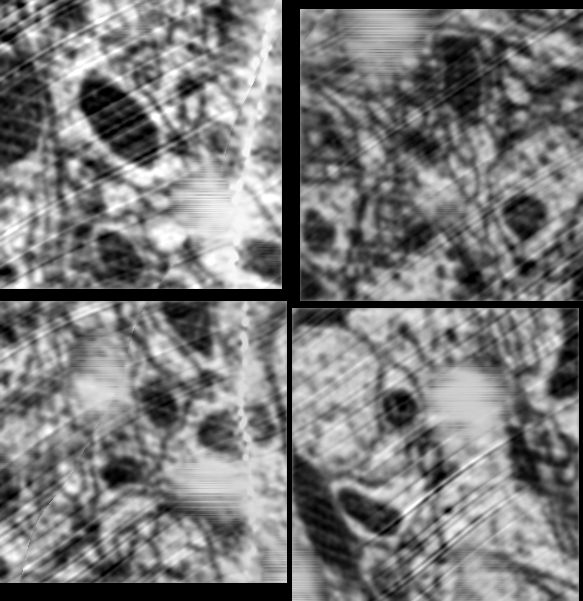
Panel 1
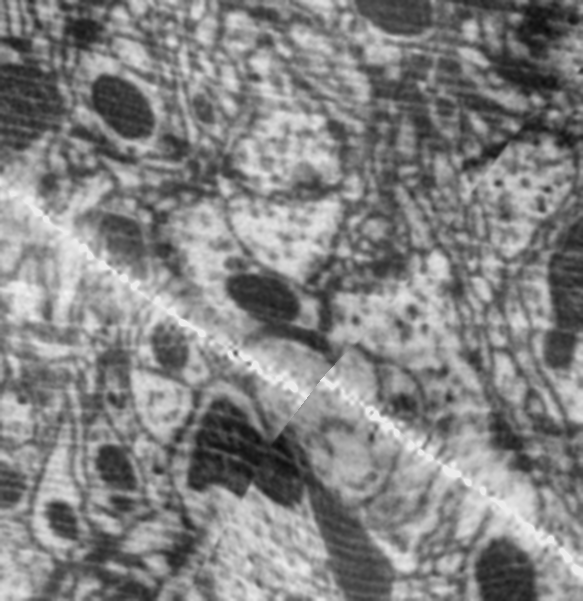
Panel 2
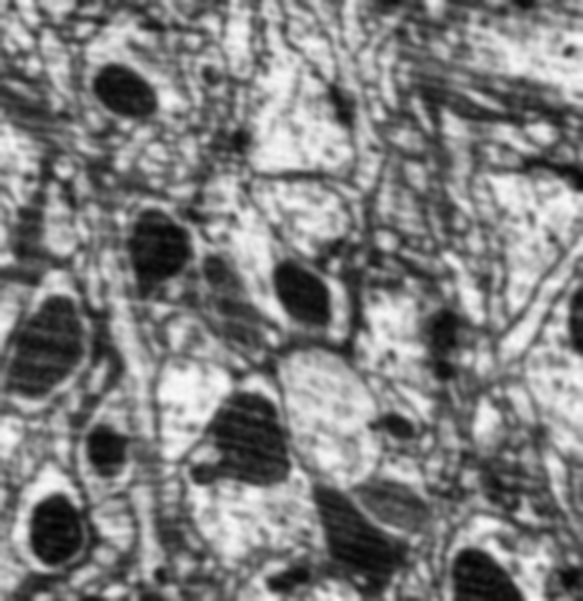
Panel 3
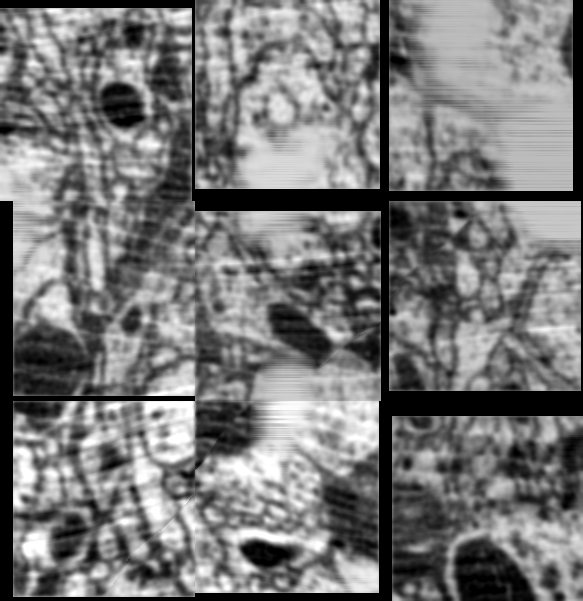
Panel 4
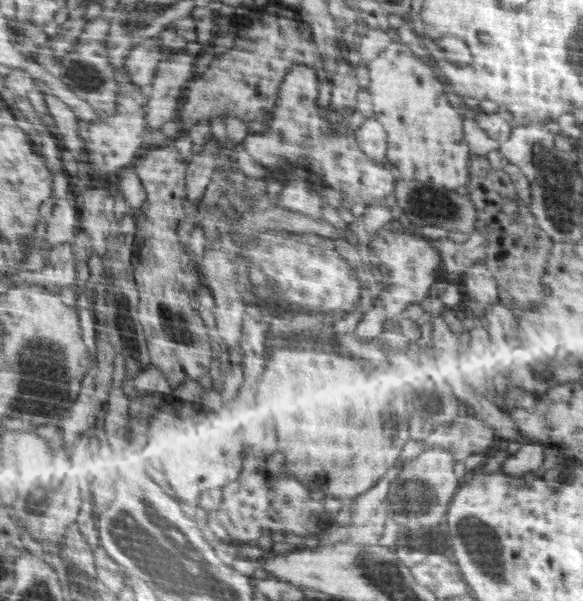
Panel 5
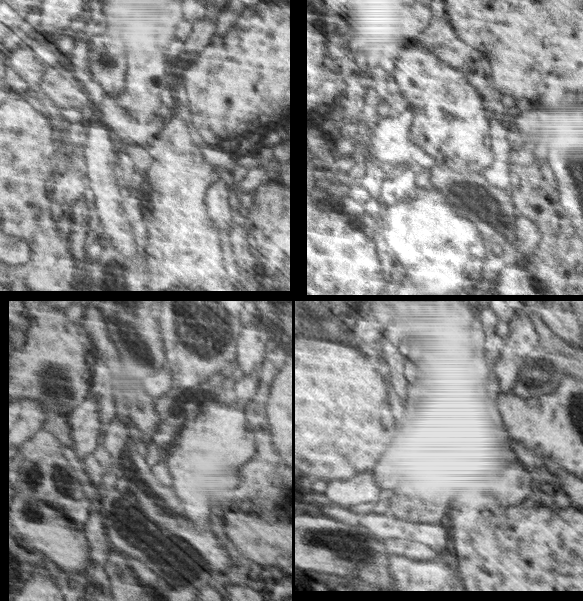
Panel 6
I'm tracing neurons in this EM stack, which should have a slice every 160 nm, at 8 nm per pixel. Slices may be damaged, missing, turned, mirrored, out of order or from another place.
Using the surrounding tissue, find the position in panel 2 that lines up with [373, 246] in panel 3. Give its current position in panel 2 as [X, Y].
[364, 259]

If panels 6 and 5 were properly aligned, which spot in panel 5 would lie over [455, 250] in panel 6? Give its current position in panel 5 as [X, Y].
[432, 257]

